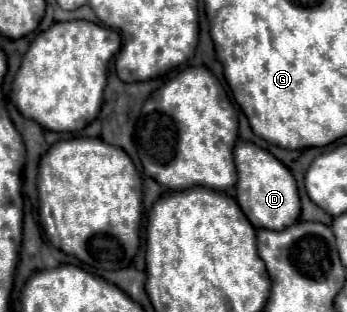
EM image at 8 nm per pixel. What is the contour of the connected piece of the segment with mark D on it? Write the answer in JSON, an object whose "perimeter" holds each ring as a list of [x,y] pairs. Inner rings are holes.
{"perimeter":[[[239,142],[233,152],[233,160],[237,166],[237,202],[241,192],[241,210],[249,218],[249,222],[255,228],[269,228],[269,230],[283,230],[285,226],[291,226],[299,220],[301,202],[299,192],[293,174],[287,170],[283,162],[279,162],[275,156],[271,156],[267,150],[251,144],[251,142]]]}

